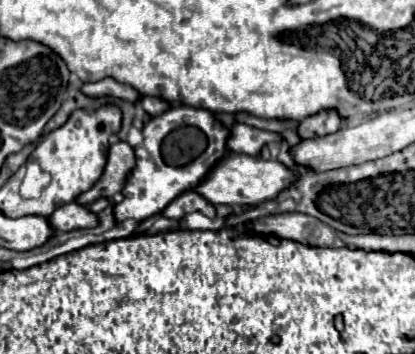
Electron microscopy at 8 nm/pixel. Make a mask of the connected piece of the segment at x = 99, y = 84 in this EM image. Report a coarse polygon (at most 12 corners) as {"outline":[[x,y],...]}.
{"outline":[[110,77],[82,85],[92,97],[112,95],[118,99],[140,101],[140,91]]}

